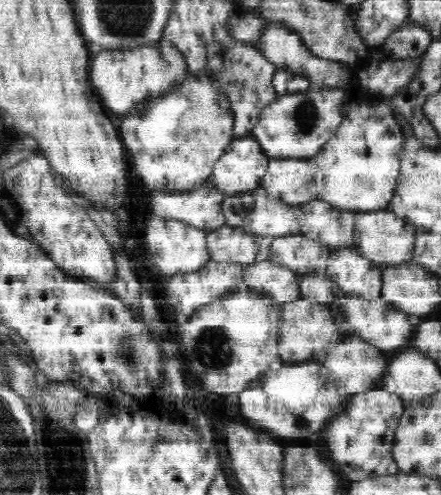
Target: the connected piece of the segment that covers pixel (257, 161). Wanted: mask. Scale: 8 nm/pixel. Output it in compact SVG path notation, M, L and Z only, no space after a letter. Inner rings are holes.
M253 136L234 138L215 162L210 176L214 186L226 192L226 197L258 187L268 166L268 158L262 152Z

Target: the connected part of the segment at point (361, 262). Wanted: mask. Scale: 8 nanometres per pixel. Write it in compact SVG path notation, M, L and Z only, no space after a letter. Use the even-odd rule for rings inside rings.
M354 247L335 248L328 258L327 268L325 272L332 282L338 285L344 295L356 295L363 300L379 299L383 286L382 273L384 268L375 262L370 262L364 258Z

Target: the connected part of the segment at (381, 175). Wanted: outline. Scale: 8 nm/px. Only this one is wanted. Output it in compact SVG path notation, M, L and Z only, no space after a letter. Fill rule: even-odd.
M376 99L372 102L374 102L374 106L364 102L355 102L349 106L347 114L334 132L334 136L314 156L323 184L321 199L344 211L382 210L390 204L398 184L400 156L403 156L402 144L406 142L406 130L402 130L402 126L398 128L396 120L399 118L396 118L396 114L388 102L384 99Z

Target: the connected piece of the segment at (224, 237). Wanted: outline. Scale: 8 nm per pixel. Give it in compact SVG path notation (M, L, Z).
M220 226L207 234L211 260L247 265L268 261L272 236L258 236L238 227Z

